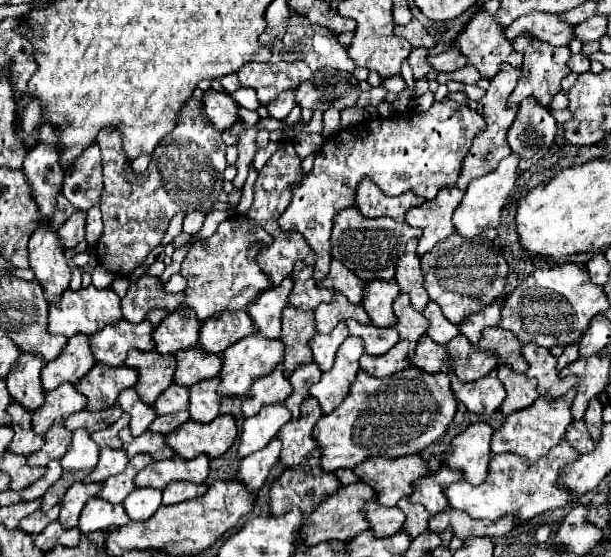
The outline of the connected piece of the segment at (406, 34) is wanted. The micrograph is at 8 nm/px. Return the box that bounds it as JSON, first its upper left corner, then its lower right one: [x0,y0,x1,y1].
[394,18,436,48]

